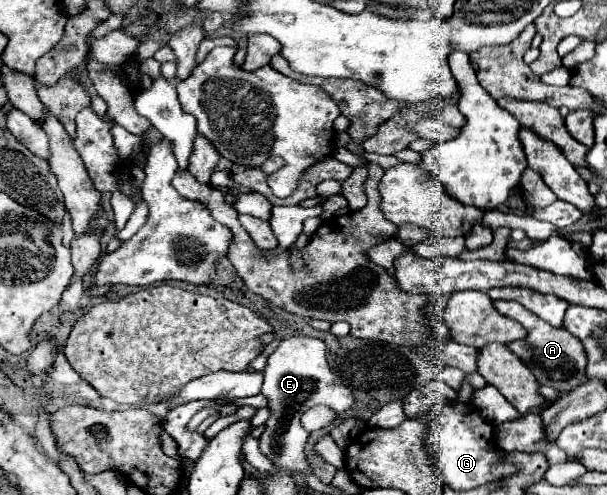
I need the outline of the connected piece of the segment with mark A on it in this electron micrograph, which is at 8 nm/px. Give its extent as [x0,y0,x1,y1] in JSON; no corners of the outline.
[493,301,585,391]

